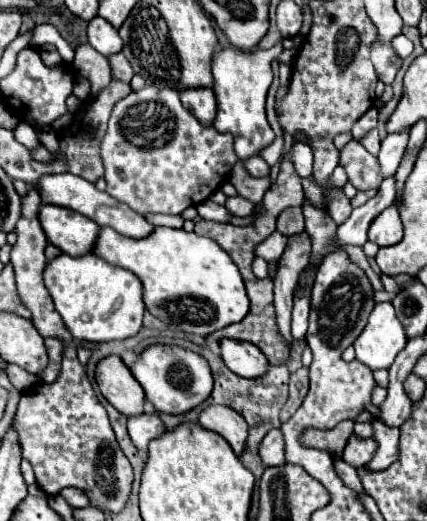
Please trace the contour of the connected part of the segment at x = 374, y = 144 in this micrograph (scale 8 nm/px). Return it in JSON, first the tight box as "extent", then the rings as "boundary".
{"extent":[361,129,381,157],"boundary":[[[371,129],[371,131],[361,139],[361,145],[363,145],[371,155],[375,155],[375,157],[377,157],[379,147],[381,147],[381,139],[379,139],[377,129]]]}

